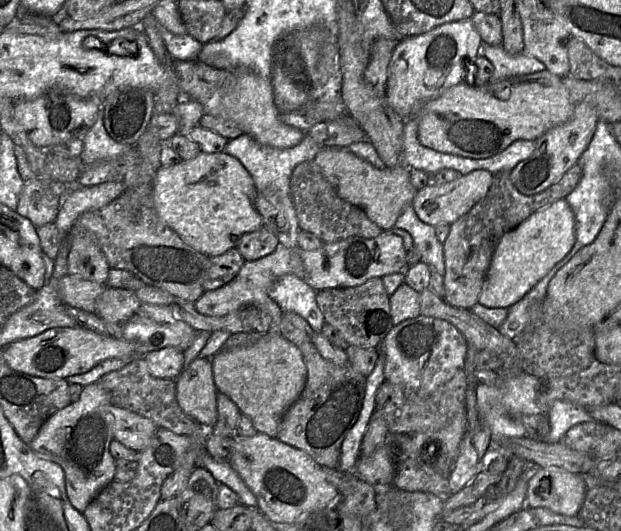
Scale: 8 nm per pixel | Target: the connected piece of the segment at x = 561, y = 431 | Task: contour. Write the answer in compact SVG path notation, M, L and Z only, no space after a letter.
M556 400L552 403L548 417L549 433L543 438L536 436L533 439L550 444L561 443L572 427L591 420L584 408L564 400Z

